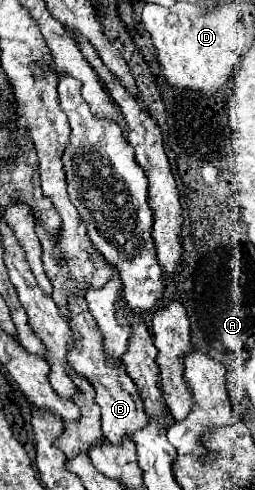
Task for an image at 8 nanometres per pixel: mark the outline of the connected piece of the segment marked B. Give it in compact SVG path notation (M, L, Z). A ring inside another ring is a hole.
M78 289L68 301L68 325L72 331L72 343L68 345L68 363L76 373L80 373L82 377L86 377L92 383L92 387L96 391L94 401L100 407L102 435L110 443L118 445L118 441L122 441L124 435L132 435L134 429L140 429L148 421L140 393L134 387L134 381L130 379L128 373L126 373L126 377L118 377L118 369L114 369L114 365L110 365L110 361L106 361L106 355L102 353L102 347L98 345L98 329L94 329L94 321L90 321L90 311L86 309L82 289Z

